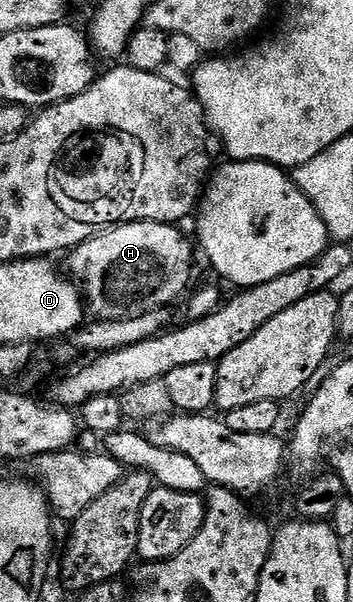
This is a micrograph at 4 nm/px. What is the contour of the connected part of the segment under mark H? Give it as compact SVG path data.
M122 222L120 226L94 233L92 238L76 247L68 255L69 270L79 283L88 313L102 322L138 318L152 310L165 310L181 293L184 295L193 250L188 240L177 230L180 229L176 225L167 222Z

